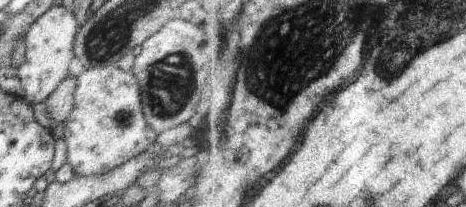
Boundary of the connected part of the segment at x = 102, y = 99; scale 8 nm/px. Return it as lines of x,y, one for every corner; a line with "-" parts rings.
116,65
85,69
77,76
72,112
67,116
62,142
67,146
67,163
75,175
101,175
123,165
127,160
148,150
155,142
157,132
145,121
142,97
136,77

